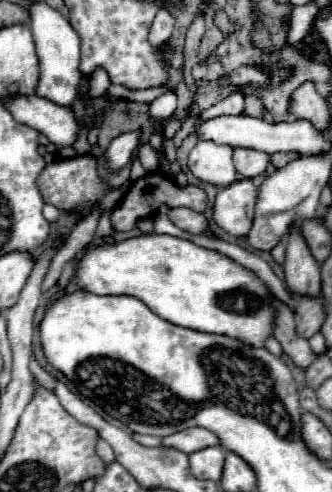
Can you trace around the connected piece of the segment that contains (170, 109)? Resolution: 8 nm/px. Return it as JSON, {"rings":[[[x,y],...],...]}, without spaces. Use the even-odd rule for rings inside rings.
{"rings":[[[164,93],[160,95],[148,109],[150,119],[168,119],[176,111],[176,93]]]}

